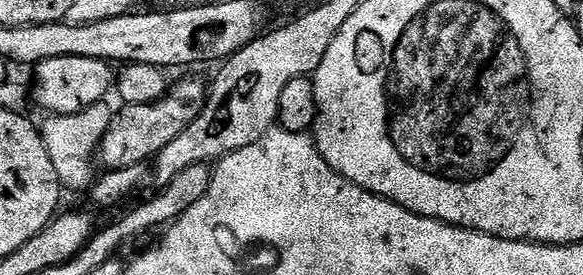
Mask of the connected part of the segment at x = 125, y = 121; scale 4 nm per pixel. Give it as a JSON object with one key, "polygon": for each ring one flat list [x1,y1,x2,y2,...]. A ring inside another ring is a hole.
{"polygon":[[184,78,180,83,173,85,164,97,158,99,157,102,151,104,138,104,137,106,125,105,124,111,117,113,113,117,110,128,106,132,106,136,100,141,98,151,98,162,104,165,105,171,121,170,122,168,130,168,131,166,143,166,151,163,172,140,175,140,194,123,196,117,199,116,201,107,205,103,205,99,209,94,209,87,206,82,200,78]]}

